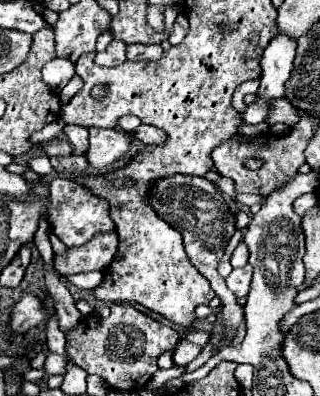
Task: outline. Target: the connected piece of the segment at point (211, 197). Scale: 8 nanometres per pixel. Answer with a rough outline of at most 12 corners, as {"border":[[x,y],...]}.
{"border":[[206,178],[158,180],[148,200],[182,234],[190,264],[222,298],[226,332],[244,320],[216,270],[236,232]]}

